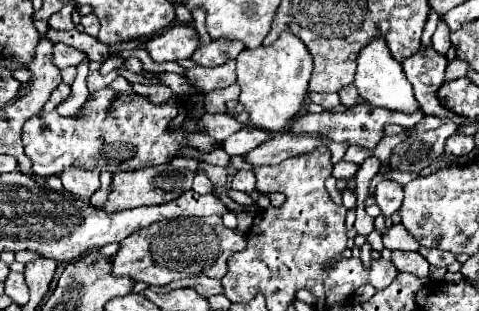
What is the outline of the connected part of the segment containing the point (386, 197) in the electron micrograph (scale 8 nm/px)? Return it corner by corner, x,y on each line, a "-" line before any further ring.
384,179
382,183
378,183
376,187
376,205
380,207
384,217
390,217
392,213
396,213
402,205
402,185
390,179

